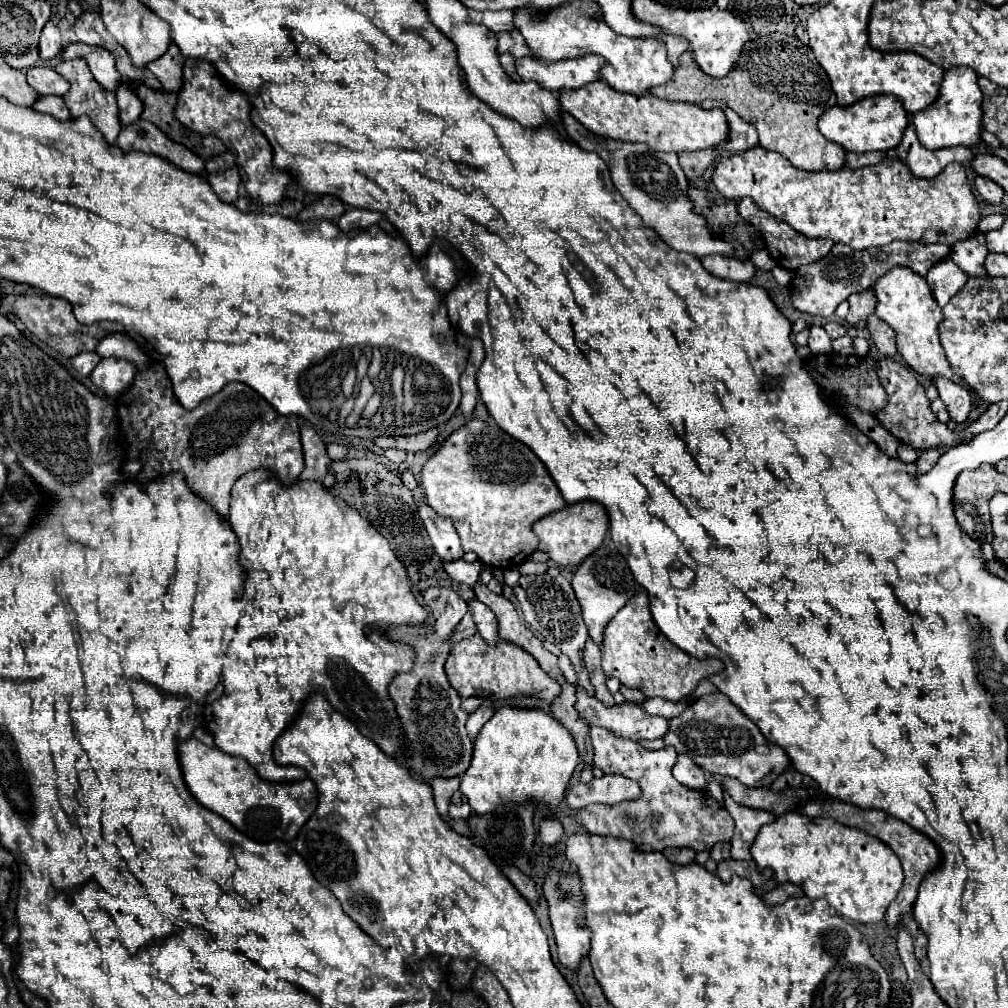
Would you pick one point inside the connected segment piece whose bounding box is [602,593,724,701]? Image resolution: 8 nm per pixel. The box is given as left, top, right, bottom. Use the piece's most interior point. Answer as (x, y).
(634, 650)

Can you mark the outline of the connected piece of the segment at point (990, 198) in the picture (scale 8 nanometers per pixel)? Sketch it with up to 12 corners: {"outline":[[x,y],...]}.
{"outline":[[976,177],[974,185],[982,199],[998,205],[1004,189],[986,177]]}

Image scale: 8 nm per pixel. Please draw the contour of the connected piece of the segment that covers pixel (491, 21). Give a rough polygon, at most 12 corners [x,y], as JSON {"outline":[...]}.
{"outline":[[486,11],[482,23],[490,31],[514,29],[514,11]]}

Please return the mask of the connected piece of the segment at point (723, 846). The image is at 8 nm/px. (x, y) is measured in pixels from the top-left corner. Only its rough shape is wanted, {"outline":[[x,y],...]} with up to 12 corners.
{"outline":[[716,843],[710,857],[718,863],[730,857],[730,843]]}

